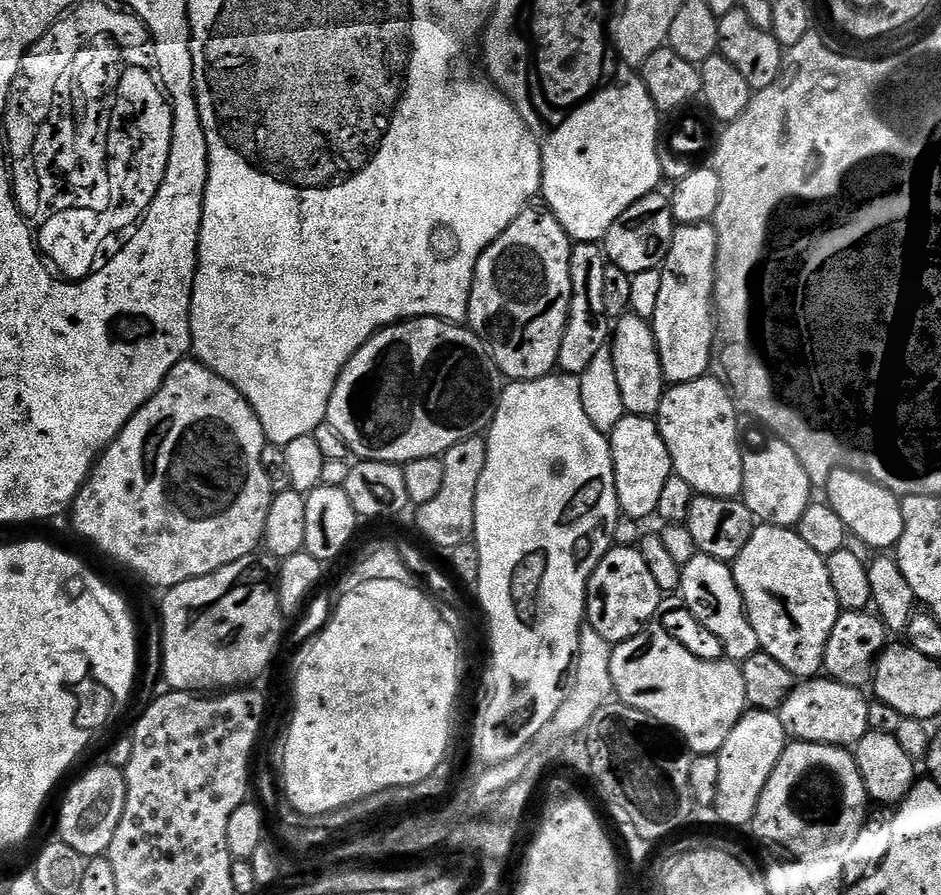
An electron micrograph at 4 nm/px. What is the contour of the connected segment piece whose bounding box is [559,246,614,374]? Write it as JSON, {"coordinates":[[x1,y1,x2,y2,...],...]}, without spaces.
{"coordinates":[[588,246,584,252,584,257,579,257,578,264,585,268,588,273,584,276,584,292,577,291,572,298,572,311,568,318,568,328,564,331,562,347,560,348,559,367,568,374,583,373,589,366,592,365,592,360,602,351,605,351,606,345,611,341,614,331,614,318,606,310,606,294,604,287,606,286,606,270,609,266,609,261,606,259,603,251,597,250,595,247]]}

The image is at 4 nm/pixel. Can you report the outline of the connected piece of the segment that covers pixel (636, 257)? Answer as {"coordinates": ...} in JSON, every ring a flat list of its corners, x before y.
{"coordinates":[[657,190,634,202,634,206,630,206,626,214,622,214,622,218,618,218,618,222,610,226,610,230,602,237,602,248,607,259,618,265,623,272,650,272,659,269,668,259,676,237,678,219,673,212,673,201,662,193]]}

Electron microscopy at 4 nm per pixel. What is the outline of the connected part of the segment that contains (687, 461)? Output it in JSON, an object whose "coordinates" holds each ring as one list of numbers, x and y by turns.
{"coordinates":[[701,378,691,380,685,384,672,384,664,393,660,402,658,416,666,425,667,431,676,435,674,440,674,470,677,475,693,488,695,493,706,494,711,499,730,500,730,497,743,493,745,470,744,470,744,445,740,440,740,424,736,421,738,404,733,393,723,383,716,380]]}

